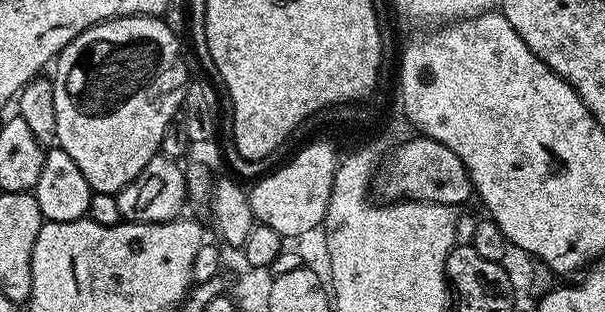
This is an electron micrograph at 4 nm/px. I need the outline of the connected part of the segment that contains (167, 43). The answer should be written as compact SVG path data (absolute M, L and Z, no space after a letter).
M161 16L114 17L111 21L102 21L99 25L85 29L79 37L72 39L72 43L63 47L53 62L52 80L56 99L56 135L58 136L56 145L57 148L68 151L68 155L72 155L72 163L76 163L76 167L80 167L84 179L88 179L94 193L118 194L128 183L132 183L132 179L136 179L136 175L140 175L140 171L144 171L144 167L148 167L148 163L154 157L159 156L164 131L168 131L170 124L179 116L182 101L186 97L188 76L186 77L186 61L182 58L180 42L182 42L180 37L168 29Z

